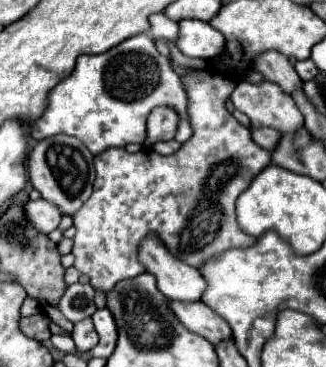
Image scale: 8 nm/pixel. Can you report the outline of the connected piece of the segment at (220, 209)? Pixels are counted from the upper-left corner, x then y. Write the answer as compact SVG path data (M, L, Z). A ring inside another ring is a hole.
M191 71L181 77L189 95L189 117L193 127L193 137L181 145L173 155L159 155L151 149L139 153L127 153L125 149L113 147L95 157L97 179L91 197L73 215L73 225L77 229L73 237L73 267L91 279L95 291L111 291L115 283L123 279L133 279L143 273L137 259L137 249L147 233L157 233L169 251L191 267L201 267L205 259L219 255L231 247L251 247L255 239L239 231L235 201L249 187L253 177L271 163L271 153L259 147L251 139L251 129L243 127L225 107L235 83L213 71Z

